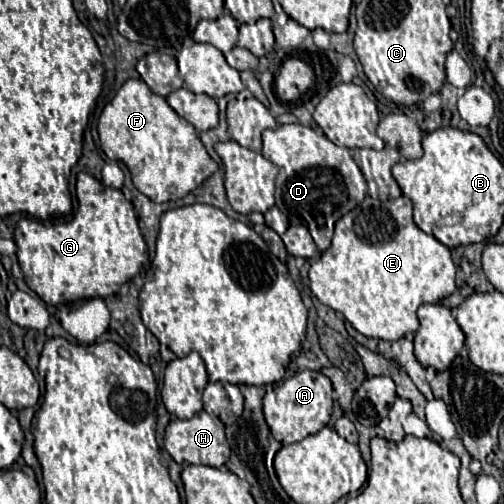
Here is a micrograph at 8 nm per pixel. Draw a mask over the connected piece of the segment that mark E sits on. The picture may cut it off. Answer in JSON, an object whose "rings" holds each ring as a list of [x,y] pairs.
{"rings":[[[366,196],[356,208],[336,222],[332,246],[310,266],[312,294],[344,318],[364,336],[380,340],[398,340],[418,330],[416,310],[422,304],[434,304],[456,290],[456,264],[450,250],[434,236],[422,232],[412,220],[412,202],[406,196],[398,200],[374,200]]]}

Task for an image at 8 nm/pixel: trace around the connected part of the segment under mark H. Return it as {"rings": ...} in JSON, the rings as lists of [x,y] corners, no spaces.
{"rings":[[[204,410],[188,420],[172,420],[166,426],[164,448],[178,464],[206,464],[220,468],[230,456],[230,446],[224,438],[224,424],[218,418],[212,418]]]}

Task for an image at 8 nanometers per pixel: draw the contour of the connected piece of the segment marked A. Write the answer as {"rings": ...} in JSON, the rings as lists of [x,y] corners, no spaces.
{"rings":[[[302,370],[286,380],[272,384],[264,396],[264,418],[272,436],[282,444],[298,442],[310,434],[320,432],[332,418],[332,382],[316,370]]]}

